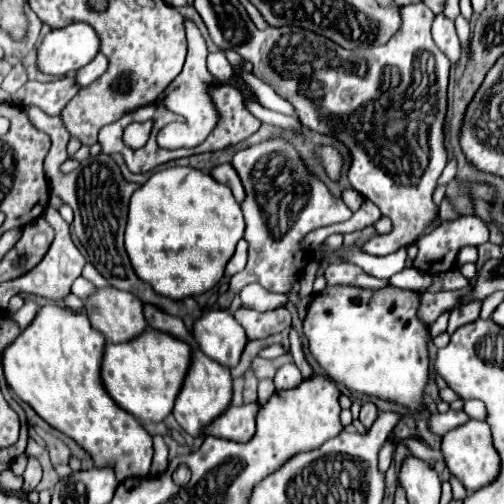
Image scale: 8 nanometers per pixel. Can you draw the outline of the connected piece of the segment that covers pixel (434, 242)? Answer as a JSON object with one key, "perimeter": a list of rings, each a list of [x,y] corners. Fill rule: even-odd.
{"perimeter":[[[458,217],[454,221],[442,221],[430,235],[420,237],[420,241],[416,243],[420,251],[418,251],[416,259],[412,261],[412,267],[418,269],[420,273],[430,273],[430,275],[446,273],[454,267],[456,255],[462,247],[466,247],[466,245],[478,247],[486,241],[488,241],[488,227],[480,217]]]}

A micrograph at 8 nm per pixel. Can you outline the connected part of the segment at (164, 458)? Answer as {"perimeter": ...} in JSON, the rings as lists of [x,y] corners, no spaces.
{"perimeter":[[[154,435],[154,465],[150,471],[150,477],[160,475],[168,465],[168,447],[162,439],[162,435]]]}

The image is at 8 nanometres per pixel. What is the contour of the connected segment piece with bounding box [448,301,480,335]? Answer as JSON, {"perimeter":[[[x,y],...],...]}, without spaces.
{"perimeter":[[[472,301],[468,305],[462,305],[462,307],[454,309],[450,313],[450,321],[448,321],[448,335],[452,335],[458,327],[476,321],[478,315],[480,315],[480,301]]]}

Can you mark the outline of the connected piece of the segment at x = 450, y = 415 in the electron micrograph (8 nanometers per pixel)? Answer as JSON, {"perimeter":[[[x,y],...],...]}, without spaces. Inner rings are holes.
{"perimeter":[[[448,411],[448,413],[436,413],[428,417],[428,431],[434,435],[444,435],[446,431],[462,425],[468,421],[468,415],[464,411]]]}

